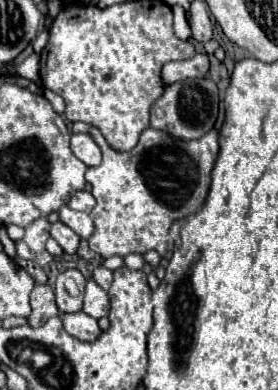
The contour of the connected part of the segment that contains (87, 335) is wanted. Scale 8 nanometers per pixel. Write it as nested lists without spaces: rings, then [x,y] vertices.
[[[85,312],[75,314],[63,314],[63,326],[65,332],[75,336],[81,342],[95,342],[101,336],[101,328],[95,318],[87,316]]]

